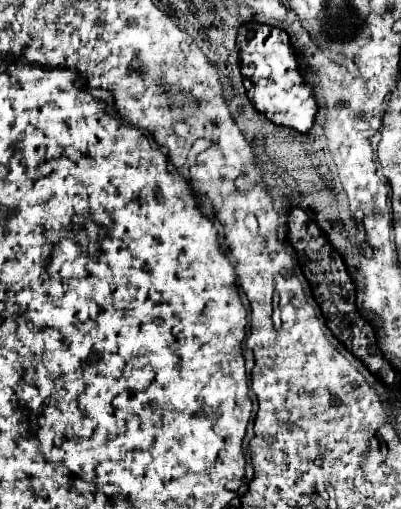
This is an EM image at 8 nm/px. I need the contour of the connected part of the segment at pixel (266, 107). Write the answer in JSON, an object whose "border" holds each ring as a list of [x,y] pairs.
{"border":[[[248,23],[238,33],[238,47],[246,95],[250,97],[254,107],[276,125],[292,127],[300,133],[310,133],[316,121],[318,103],[312,85],[300,71],[286,31],[270,25]]]}

